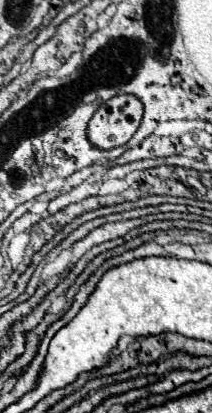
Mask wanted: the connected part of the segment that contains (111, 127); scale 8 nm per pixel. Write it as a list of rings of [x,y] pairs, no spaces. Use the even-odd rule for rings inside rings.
[[[117,95],[105,101],[87,125],[87,139],[97,149],[125,145],[137,131],[143,117],[143,103],[133,95]]]

